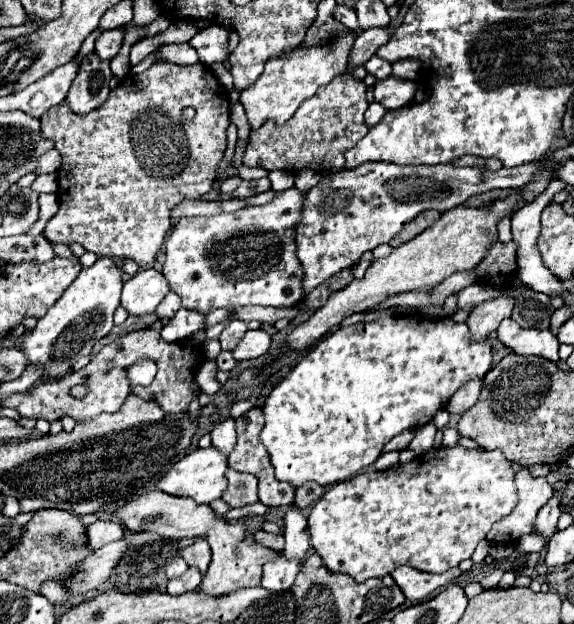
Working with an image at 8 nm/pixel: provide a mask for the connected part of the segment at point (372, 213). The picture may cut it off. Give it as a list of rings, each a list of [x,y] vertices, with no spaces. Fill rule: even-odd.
[[[364,162],[356,168],[324,176],[318,186],[308,190],[302,222],[296,226],[298,258],[304,268],[304,292],[312,292],[342,268],[352,268],[366,250],[388,244],[420,212],[428,208],[446,212],[460,206],[466,198],[492,188],[524,188],[532,178],[542,174],[542,168],[540,162],[500,168],[498,172],[486,166],[396,166],[388,162]]]

